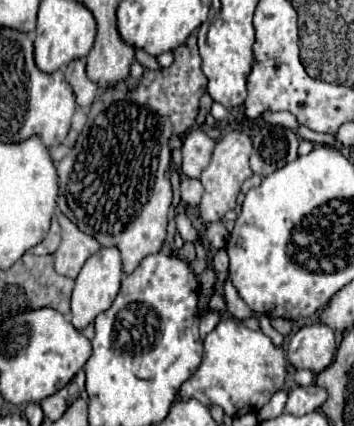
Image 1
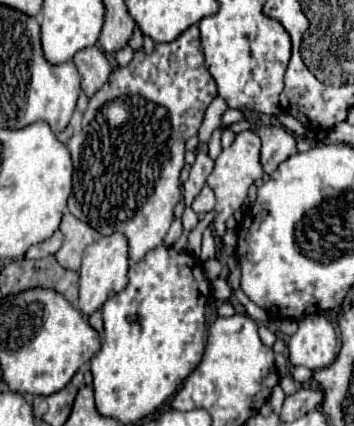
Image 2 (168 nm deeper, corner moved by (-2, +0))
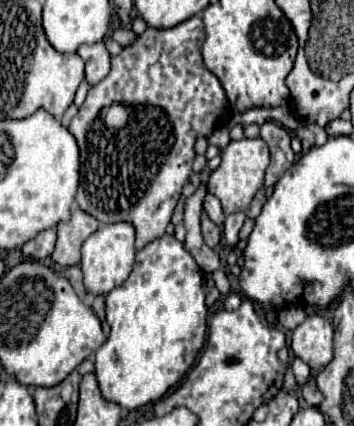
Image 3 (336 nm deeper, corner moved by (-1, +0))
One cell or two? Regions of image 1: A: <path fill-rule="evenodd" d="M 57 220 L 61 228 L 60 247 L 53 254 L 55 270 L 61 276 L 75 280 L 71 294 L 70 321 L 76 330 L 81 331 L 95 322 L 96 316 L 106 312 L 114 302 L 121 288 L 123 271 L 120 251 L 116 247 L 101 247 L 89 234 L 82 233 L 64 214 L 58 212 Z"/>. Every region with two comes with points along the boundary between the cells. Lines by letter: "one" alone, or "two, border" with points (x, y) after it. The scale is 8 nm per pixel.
A: two, border (101, 248), (83, 264), (75, 279)

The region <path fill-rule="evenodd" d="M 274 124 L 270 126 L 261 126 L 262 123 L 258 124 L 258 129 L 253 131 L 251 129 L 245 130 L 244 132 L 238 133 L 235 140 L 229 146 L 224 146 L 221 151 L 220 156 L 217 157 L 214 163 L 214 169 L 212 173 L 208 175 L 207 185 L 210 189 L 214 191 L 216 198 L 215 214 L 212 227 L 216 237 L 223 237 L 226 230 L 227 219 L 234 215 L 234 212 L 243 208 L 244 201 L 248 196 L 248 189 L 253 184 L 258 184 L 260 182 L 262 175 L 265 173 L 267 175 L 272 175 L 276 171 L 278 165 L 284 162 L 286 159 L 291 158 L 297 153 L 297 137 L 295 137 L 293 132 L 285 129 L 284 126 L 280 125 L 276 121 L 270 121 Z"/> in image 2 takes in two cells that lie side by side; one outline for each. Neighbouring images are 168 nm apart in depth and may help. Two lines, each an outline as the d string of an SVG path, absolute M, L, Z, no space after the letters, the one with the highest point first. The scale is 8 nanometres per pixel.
M276 121L270 122L273 122L274 124L270 124L270 126L261 126L262 123L260 123L256 130L258 136L261 138L261 164L267 175L272 175L281 162L284 162L297 153L297 137L295 137L294 133L285 129L284 126Z
M248 129L240 132L231 145L224 146L214 163L212 173L207 178L207 185L214 191L216 198L215 210L213 211L215 217L212 223L216 237L221 238L225 235L227 219L232 217L234 212L243 208L246 196L248 196L248 189L253 184L258 184L264 173L261 164L261 138L257 131Z

